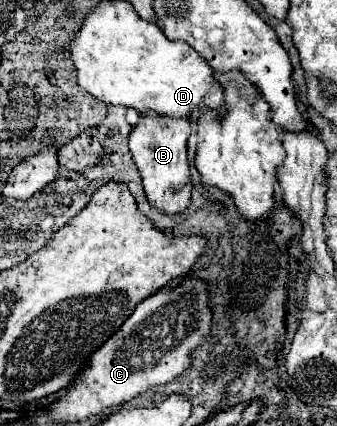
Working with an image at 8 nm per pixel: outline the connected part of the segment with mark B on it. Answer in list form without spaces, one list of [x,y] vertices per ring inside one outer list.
[[[140,115],[138,127],[130,133],[130,155],[140,171],[146,199],[152,207],[166,215],[180,215],[190,205],[190,167],[186,159],[186,141],[192,123],[188,119],[168,119],[158,115]]]

